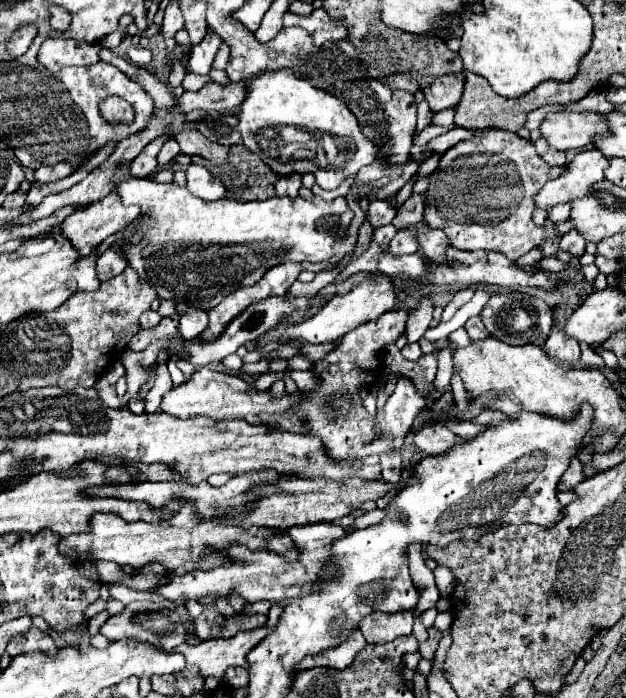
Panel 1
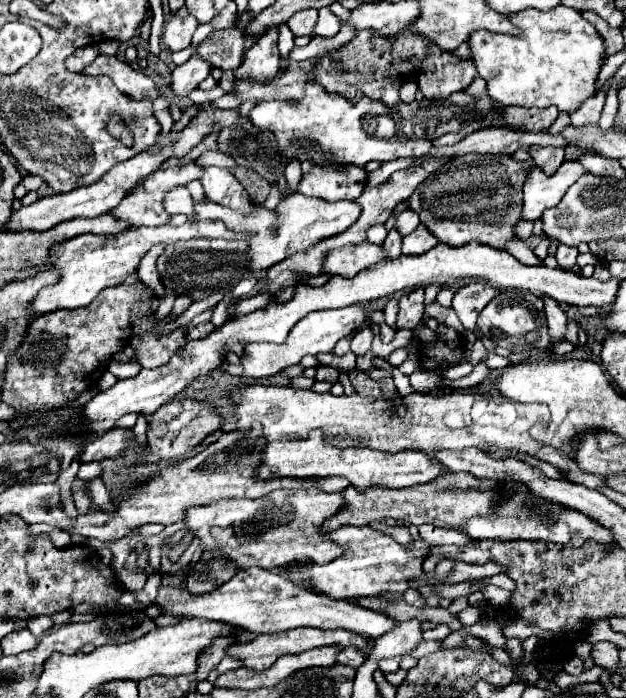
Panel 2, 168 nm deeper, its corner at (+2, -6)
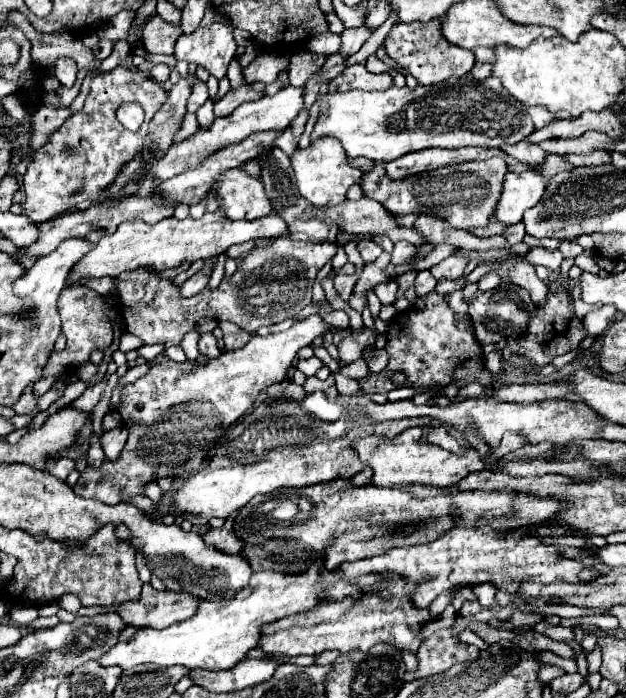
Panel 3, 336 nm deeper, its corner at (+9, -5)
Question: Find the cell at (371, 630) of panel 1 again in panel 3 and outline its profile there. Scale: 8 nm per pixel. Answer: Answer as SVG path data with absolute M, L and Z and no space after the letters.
M144 583L142 597L138 601L118 605L116 613L120 613L126 625L164 629L190 619L190 613L196 615L198 607L200 599L188 591L156 591L150 583Z

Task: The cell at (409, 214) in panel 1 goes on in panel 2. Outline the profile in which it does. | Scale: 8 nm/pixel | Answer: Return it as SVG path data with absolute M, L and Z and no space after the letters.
M395 228L389 230L389 234L387 234L385 242L383 242L383 252L385 252L387 260L397 258L401 254L401 234Z

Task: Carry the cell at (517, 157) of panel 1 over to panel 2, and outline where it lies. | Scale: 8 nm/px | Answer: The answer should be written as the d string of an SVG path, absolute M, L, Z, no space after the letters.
M457 156L417 186L407 200L409 210L419 214L421 222L437 236L439 242L461 246L477 240L503 250L505 242L513 238L513 228L521 218L521 188L525 170L515 176L515 164L517 162L511 156Z

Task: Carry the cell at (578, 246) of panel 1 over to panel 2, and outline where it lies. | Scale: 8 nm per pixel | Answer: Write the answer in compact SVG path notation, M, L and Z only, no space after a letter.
M559 244L559 246L557 246L557 252L555 252L555 260L559 262L561 268L569 270L569 268L575 266L577 254L579 254L577 248L571 248L571 246L563 246L563 244Z

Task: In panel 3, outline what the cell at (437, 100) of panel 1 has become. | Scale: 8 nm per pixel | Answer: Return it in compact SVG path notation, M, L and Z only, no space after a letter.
M438 19L428 23L396 23L384 41L386 53L394 57L420 85L436 85L450 77L462 77L474 67L474 53L446 43L438 27Z

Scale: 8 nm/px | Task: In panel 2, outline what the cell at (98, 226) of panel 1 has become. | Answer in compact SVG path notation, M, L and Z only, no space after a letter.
M191 160L183 166L171 166L167 170L157 170L153 176L147 176L147 180L143 180L135 190L133 194L125 196L125 200L121 200L121 204L117 208L111 210L111 214L115 218L121 218L121 220L127 220L131 224L131 228L139 228L139 226L161 226L161 224L167 224L171 220L171 214L165 212L163 208L163 198L165 198L165 192L175 188L175 186L187 186L189 182L193 180L201 180L201 174L203 174L203 168Z

